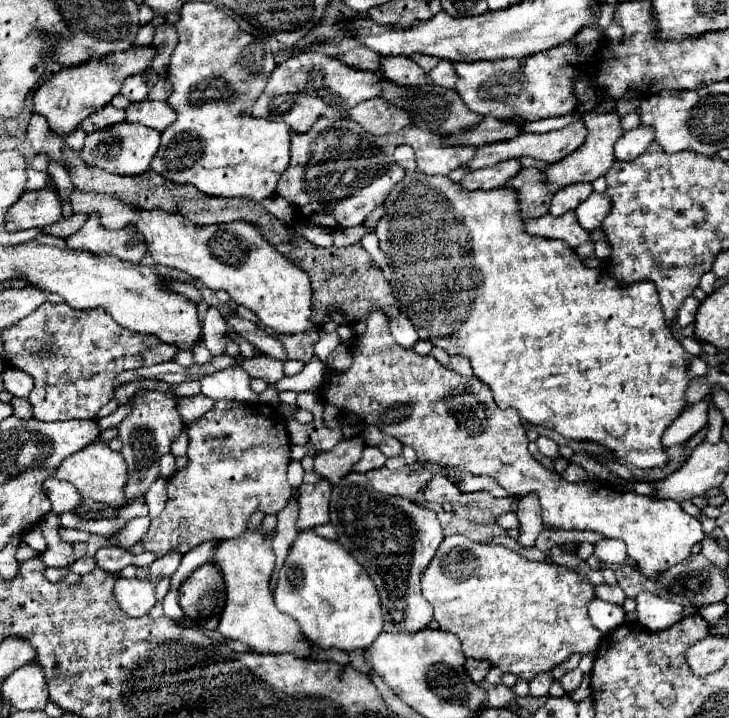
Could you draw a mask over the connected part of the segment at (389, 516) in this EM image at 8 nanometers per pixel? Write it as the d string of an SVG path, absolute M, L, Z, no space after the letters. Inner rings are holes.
M347 479L333 487L329 515L339 535L337 541L359 561L379 591L385 631L413 633L427 627L433 607L421 595L419 583L443 541L437 515L403 497L379 497L367 481Z

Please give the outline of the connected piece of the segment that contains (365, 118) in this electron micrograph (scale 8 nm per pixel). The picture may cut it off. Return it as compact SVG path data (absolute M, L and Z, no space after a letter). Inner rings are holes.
M369 99L353 107L351 119L355 119L367 133L371 135L393 135L409 127L411 115L409 111L387 103L385 99Z

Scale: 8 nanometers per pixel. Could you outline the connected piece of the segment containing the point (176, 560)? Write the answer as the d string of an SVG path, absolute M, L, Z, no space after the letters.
M171 553L171 555L163 555L163 557L155 559L155 563L151 563L145 571L147 571L149 579L159 581L163 577L171 577L175 573L175 569L179 567L179 563L181 563L181 555Z

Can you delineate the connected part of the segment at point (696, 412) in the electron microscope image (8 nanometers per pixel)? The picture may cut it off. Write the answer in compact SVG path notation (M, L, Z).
M699 401L685 409L663 433L663 447L675 447L689 441L703 425L707 425L707 403Z

